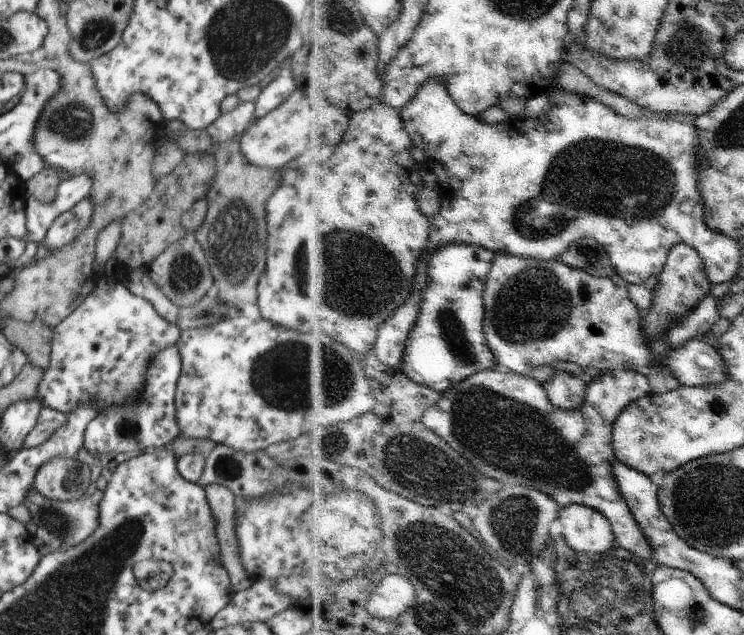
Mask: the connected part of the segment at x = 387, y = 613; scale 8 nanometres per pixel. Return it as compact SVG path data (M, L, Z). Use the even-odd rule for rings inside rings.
M400 573L389 574L377 588L372 603L372 614L381 619L402 616L417 599L415 584Z

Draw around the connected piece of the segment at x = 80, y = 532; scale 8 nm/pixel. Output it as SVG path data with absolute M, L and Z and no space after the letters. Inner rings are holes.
M30 489L23 504L31 512L31 520L37 526L32 539L41 556L48 554L49 551L57 551L68 548L70 545L77 545L89 537L97 525L98 503L101 502L102 495L102 492L97 491L88 499L57 501L42 496L35 489Z

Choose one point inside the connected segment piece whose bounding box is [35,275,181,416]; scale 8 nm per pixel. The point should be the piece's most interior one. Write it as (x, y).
(100, 353)

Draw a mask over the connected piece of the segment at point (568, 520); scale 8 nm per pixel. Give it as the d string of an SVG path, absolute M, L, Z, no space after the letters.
M580 503L559 508L561 534L574 550L606 554L616 544L617 534L612 521L603 512Z

